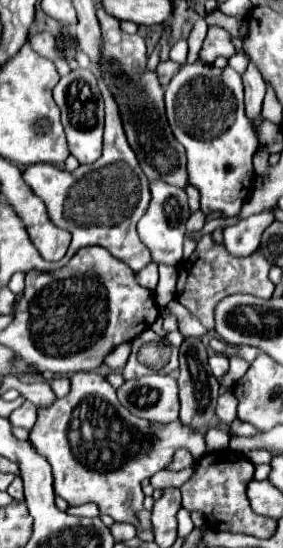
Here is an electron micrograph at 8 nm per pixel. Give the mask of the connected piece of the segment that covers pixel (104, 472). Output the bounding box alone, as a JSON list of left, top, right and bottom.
[30,372,206,532]

